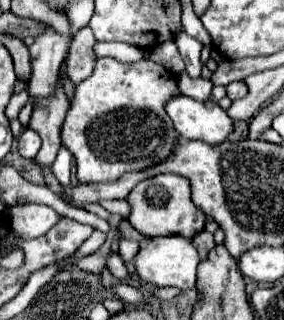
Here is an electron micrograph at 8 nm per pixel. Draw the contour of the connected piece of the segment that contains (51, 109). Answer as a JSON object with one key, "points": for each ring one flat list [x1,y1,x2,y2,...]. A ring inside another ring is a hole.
{"points":[[59,72,59,88,55,88,55,96,51,96,51,100,43,100,43,108,35,108,29,120,29,128,35,130,43,140,43,146,35,156,39,164,47,166,53,164,57,150,61,148,59,128,65,120,67,110,69,110,69,100,63,90,63,72]]}

